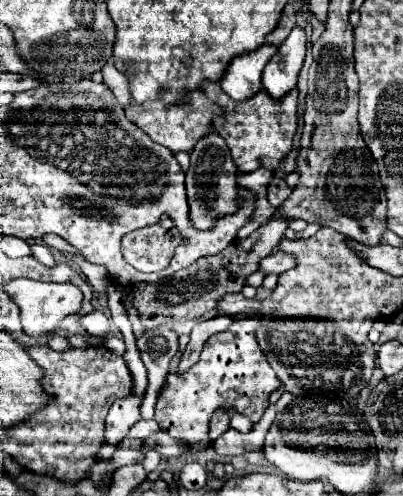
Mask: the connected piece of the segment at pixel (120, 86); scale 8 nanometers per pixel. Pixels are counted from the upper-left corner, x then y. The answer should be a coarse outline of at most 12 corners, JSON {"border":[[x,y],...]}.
{"border":[[112,66],[102,68],[104,84],[114,90],[122,106],[130,104],[128,78]]}

